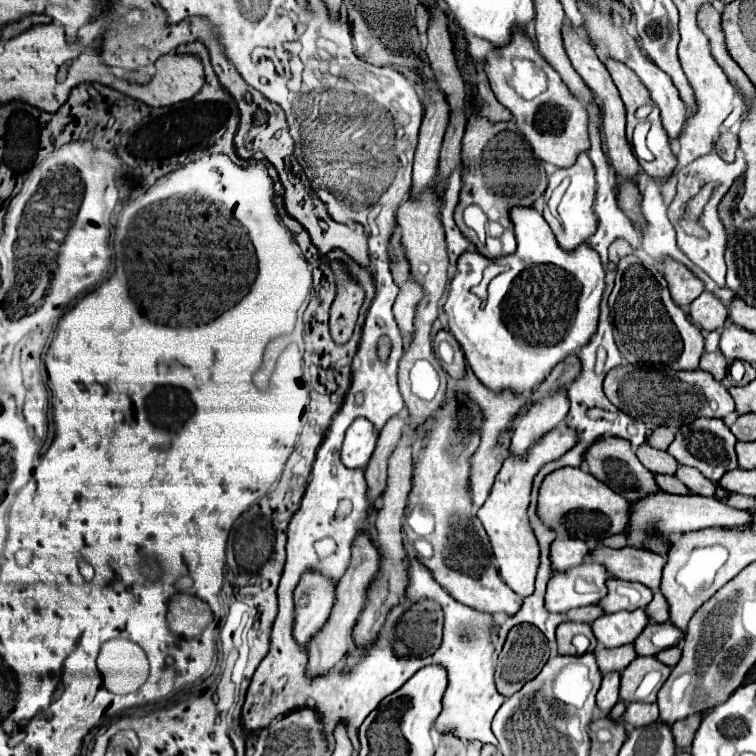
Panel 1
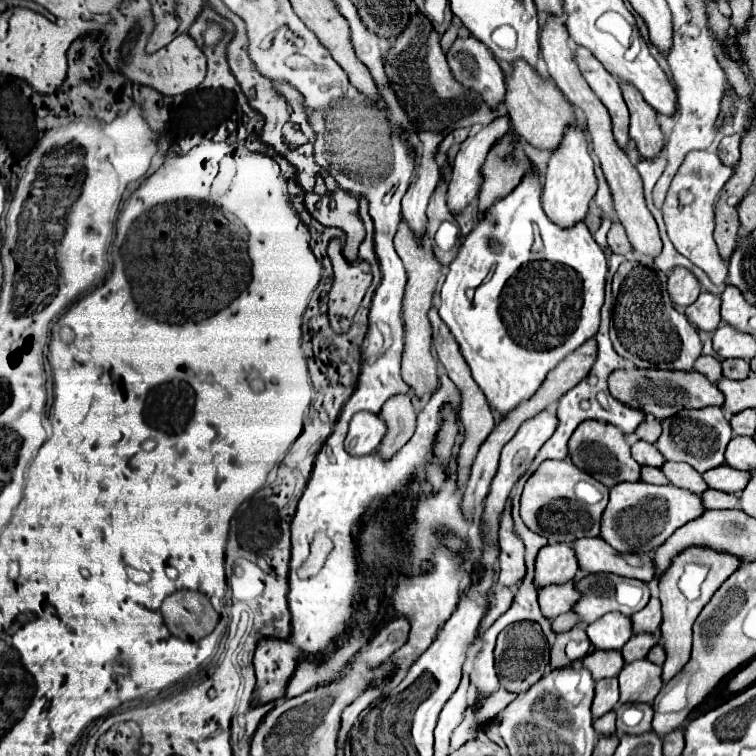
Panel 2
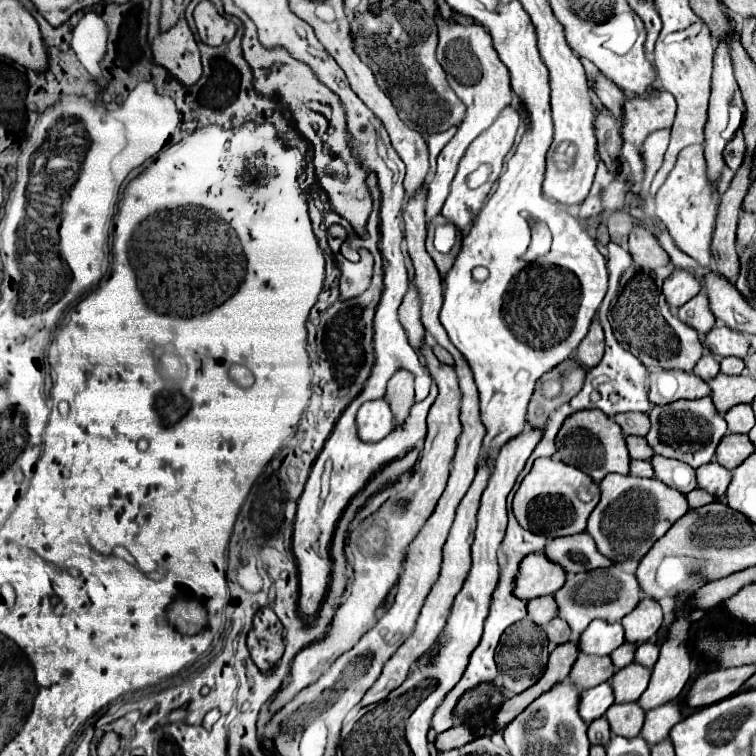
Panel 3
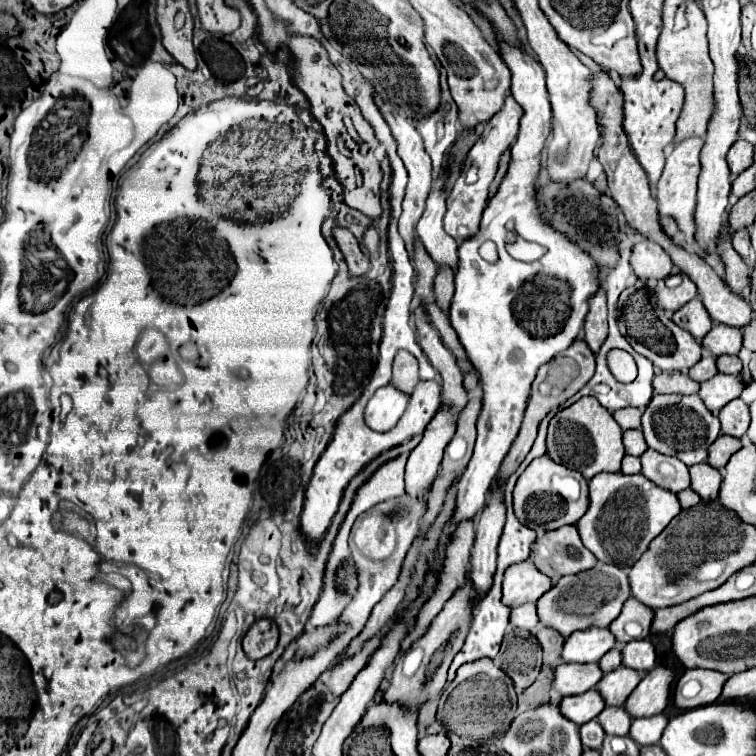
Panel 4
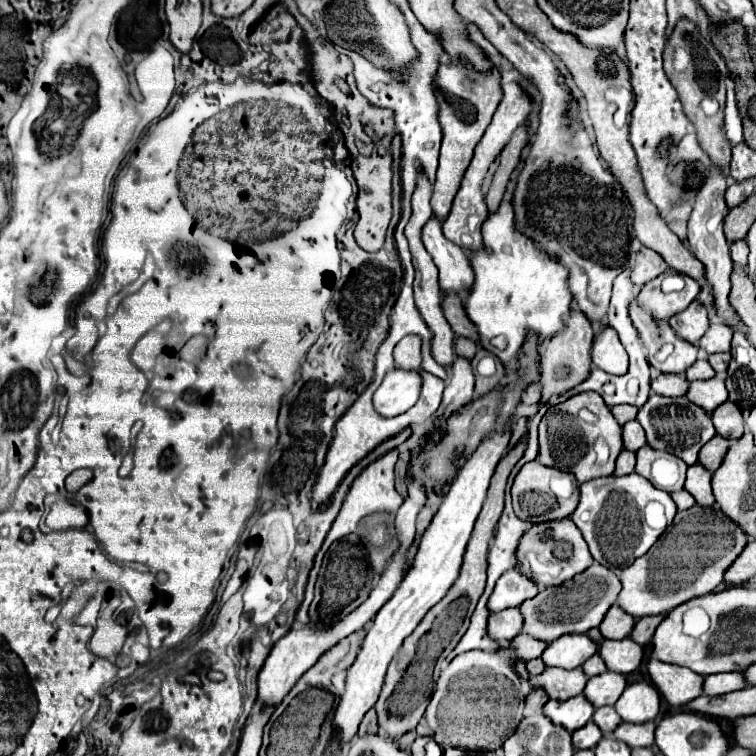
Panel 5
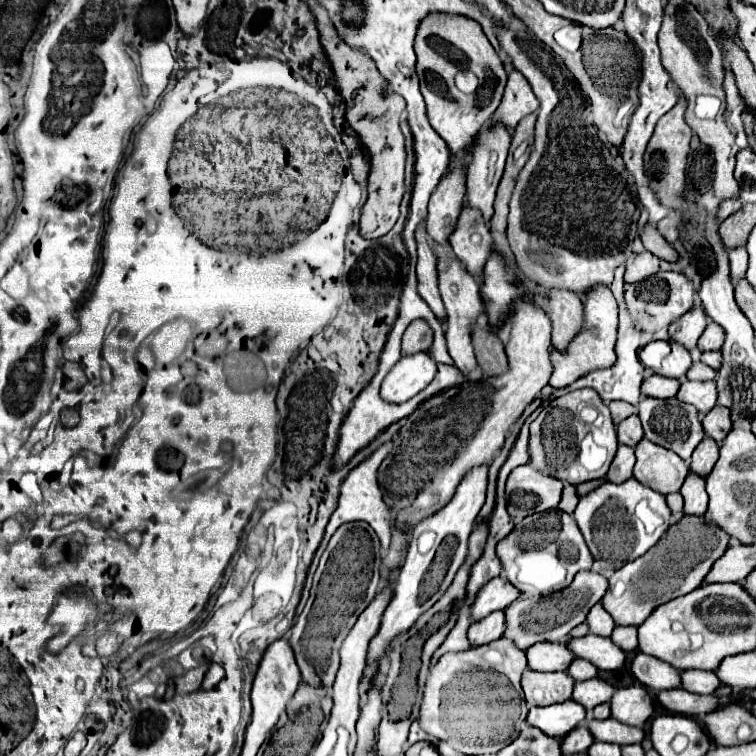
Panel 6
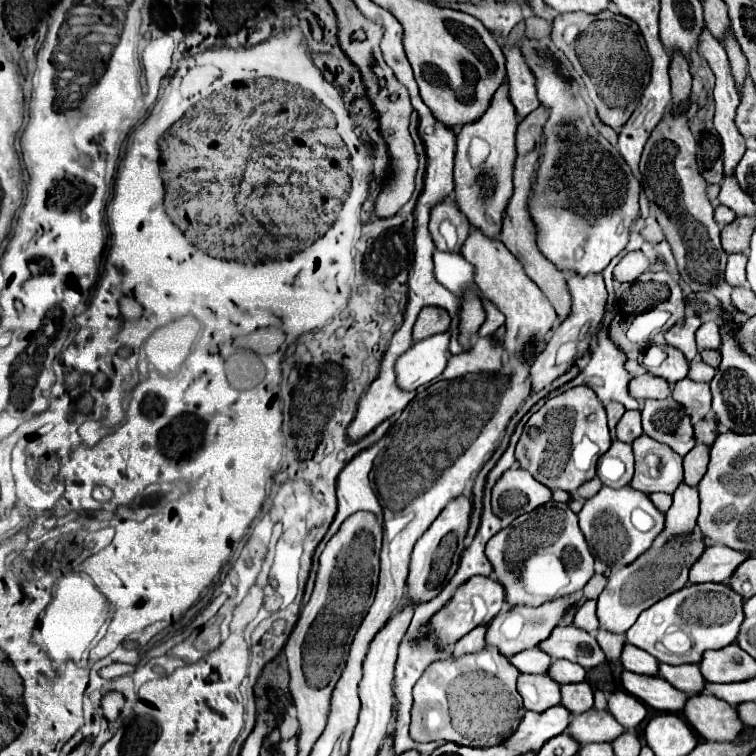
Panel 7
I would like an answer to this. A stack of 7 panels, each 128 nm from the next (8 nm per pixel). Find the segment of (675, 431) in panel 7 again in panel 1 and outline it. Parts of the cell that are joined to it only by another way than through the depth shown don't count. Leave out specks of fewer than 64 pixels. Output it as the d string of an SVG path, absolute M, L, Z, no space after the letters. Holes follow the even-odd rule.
M696 418L692 424L682 424L680 428L676 428L674 442L668 446L666 452L672 458L676 458L678 464L692 466L692 468L700 470L708 480L718 482L724 472L738 468L734 444L736 444L736 436L730 432L730 428L724 424L724 420L720 420L720 418Z

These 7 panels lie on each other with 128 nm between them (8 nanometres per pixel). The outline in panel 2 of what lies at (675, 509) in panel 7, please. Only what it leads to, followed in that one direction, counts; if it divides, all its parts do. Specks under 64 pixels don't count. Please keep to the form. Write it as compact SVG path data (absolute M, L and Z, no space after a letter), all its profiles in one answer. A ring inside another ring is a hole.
M722 464L718 468L704 472L702 478L708 484L708 488L728 492L728 494L736 494L736 492L744 490L744 484L748 482L748 472L740 472L740 470L734 470L730 466Z

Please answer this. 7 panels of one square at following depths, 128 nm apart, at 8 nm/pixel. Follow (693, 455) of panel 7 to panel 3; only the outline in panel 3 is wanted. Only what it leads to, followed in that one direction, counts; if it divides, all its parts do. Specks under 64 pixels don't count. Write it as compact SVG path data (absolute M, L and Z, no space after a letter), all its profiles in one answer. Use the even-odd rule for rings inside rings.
M728 434L720 440L720 444L716 448L716 462L720 466L732 470L752 450L754 450L754 444L750 442L750 438L746 434Z

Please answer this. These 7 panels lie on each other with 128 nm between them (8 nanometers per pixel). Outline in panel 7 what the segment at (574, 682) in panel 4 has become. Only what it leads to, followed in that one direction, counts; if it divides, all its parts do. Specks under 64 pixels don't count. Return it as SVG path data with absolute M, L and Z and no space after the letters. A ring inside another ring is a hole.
M546 674L518 676L518 692L524 700L524 708L532 712L544 712L560 702L560 684L548 680Z

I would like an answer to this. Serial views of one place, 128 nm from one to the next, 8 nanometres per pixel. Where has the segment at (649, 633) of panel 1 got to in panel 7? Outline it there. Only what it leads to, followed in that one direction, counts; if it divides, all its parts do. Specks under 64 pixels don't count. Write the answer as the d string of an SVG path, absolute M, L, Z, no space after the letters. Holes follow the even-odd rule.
M554 660L548 668L548 676L558 684L572 684L572 682L582 682L586 670L568 660Z

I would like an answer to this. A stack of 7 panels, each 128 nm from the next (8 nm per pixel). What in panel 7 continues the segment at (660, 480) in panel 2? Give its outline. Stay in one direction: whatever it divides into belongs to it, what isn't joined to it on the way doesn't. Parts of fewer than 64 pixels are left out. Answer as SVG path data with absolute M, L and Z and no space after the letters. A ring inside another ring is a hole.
M614 440L612 446L600 456L596 475L603 485L624 488L630 484L634 474L634 454L631 444Z

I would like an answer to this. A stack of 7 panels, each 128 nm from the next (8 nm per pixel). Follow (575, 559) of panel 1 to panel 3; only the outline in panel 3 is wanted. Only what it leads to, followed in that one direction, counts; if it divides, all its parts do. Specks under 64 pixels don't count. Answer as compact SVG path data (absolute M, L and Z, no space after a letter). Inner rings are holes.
M536 552L520 562L512 592L520 600L532 600L536 596L554 594L562 588L564 580L564 570L558 564L552 564L542 552Z

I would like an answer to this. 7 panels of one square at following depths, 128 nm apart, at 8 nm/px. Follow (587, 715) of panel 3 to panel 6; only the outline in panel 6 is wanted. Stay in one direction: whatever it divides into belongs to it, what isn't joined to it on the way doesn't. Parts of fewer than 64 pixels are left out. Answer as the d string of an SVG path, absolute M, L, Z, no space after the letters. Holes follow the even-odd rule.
M574 700L552 704L548 708L532 708L528 712L528 724L552 738L564 738L584 718L586 718L586 710Z

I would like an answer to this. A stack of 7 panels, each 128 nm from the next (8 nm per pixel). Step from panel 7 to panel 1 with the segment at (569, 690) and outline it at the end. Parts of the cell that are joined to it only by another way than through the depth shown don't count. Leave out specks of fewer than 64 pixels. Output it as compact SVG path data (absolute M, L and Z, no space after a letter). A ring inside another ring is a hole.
M654 656L636 658L624 672L622 672L622 686L620 686L620 700L630 702L654 703L657 693L670 676L670 668L660 664Z

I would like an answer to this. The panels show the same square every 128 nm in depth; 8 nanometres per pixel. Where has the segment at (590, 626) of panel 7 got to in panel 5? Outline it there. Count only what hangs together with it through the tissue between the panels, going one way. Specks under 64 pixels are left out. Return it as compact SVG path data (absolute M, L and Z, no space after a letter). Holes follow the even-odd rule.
M616 604L606 612L604 620L600 622L600 632L604 638L612 638L612 640L620 640L620 638L626 638L628 632L632 630L632 624L634 624L634 618L628 616L626 612L622 612Z

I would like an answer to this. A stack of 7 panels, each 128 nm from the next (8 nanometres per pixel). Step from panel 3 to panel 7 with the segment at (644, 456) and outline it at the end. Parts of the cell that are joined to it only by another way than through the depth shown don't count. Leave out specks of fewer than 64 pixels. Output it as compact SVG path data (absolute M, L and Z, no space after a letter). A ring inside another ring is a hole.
M626 410L624 416L620 418L618 426L616 426L616 438L631 444L644 434L642 424L640 424L640 412L638 410Z

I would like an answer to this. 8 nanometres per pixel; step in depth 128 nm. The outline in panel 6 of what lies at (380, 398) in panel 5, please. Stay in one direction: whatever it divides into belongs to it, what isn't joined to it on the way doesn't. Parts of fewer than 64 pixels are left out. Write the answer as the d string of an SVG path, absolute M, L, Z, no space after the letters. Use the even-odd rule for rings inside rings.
M428 352L402 356L384 378L380 394L384 400L406 402L426 388L438 372L438 364Z

